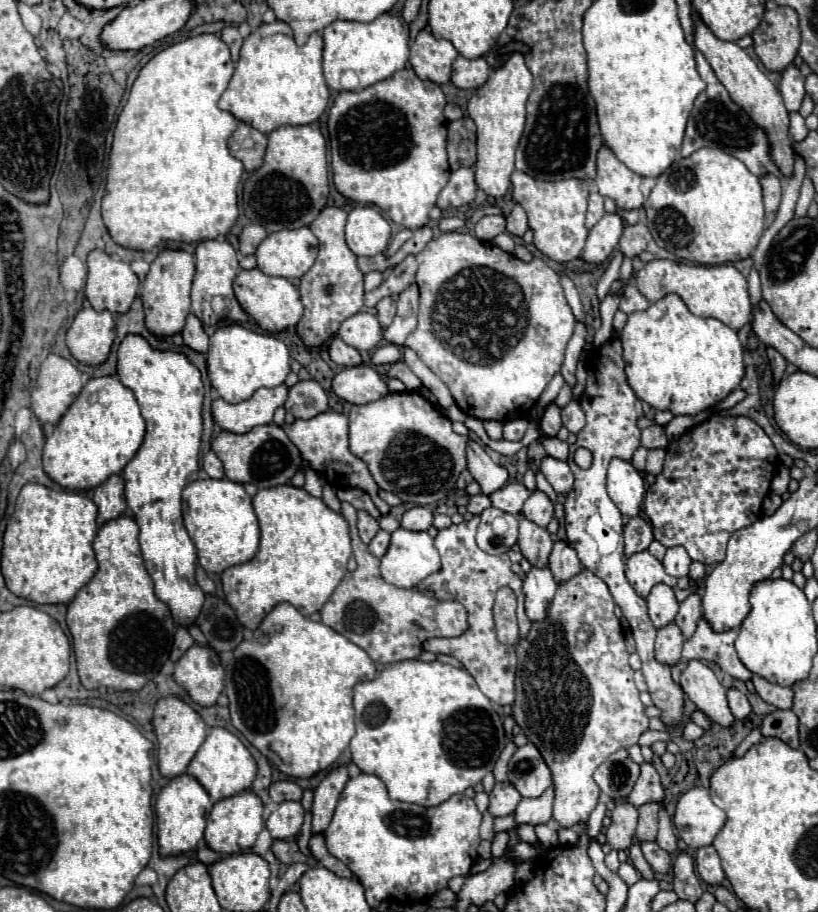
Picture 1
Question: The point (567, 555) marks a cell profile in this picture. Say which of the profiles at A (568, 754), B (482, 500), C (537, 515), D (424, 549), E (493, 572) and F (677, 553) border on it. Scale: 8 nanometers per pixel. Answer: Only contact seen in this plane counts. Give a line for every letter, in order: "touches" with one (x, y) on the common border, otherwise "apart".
A: touches (570, 577)
B: apart
C: apart
D: apart
E: apart
F: apart

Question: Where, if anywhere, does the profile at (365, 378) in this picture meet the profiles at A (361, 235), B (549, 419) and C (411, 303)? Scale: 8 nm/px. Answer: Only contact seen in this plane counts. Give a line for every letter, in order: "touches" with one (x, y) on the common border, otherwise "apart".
A: apart
B: apart
C: apart

